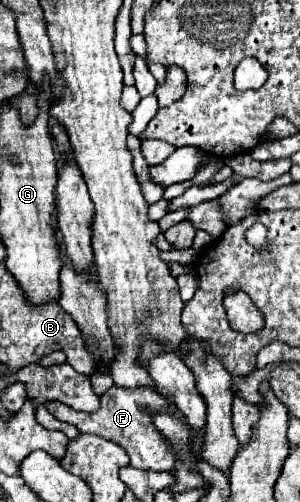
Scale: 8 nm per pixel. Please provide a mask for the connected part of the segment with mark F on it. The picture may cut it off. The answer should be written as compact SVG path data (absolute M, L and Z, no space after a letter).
M111 386L107 390L107 394L101 398L101 408L91 414L75 412L67 404L47 402L47 410L51 410L51 414L55 414L57 420L77 426L77 430L83 434L95 434L95 436L101 436L105 440L119 444L129 454L131 466L135 466L139 470L153 470L153 472L171 470L171 466L175 464L175 454L173 454L171 446L167 446L167 442L163 440L163 436L159 434L155 424L151 422L151 414L143 412L143 406L147 406L151 410L163 410L163 408L167 408L167 400L149 388L123 390L119 386Z

